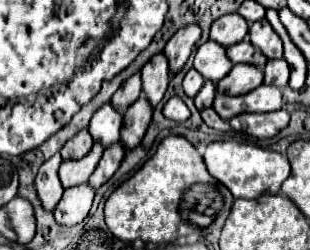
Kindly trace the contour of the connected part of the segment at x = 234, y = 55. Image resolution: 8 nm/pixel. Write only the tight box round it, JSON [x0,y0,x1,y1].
[227,40,267,66]

